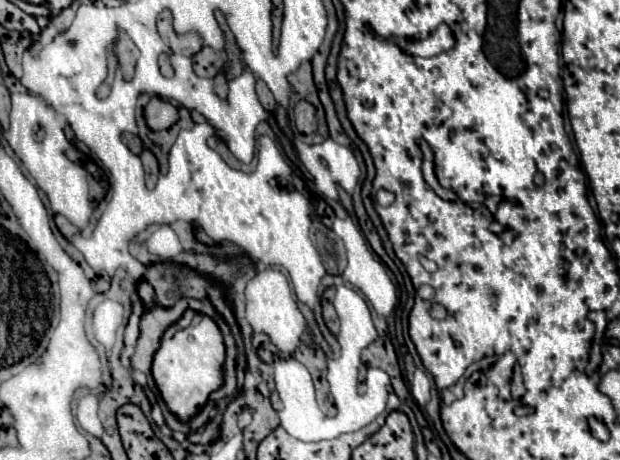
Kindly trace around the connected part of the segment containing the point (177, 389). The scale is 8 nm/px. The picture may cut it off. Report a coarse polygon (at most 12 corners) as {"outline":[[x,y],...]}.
{"outline":[[188,309],[152,375],[182,421],[224,385],[218,323]]}

